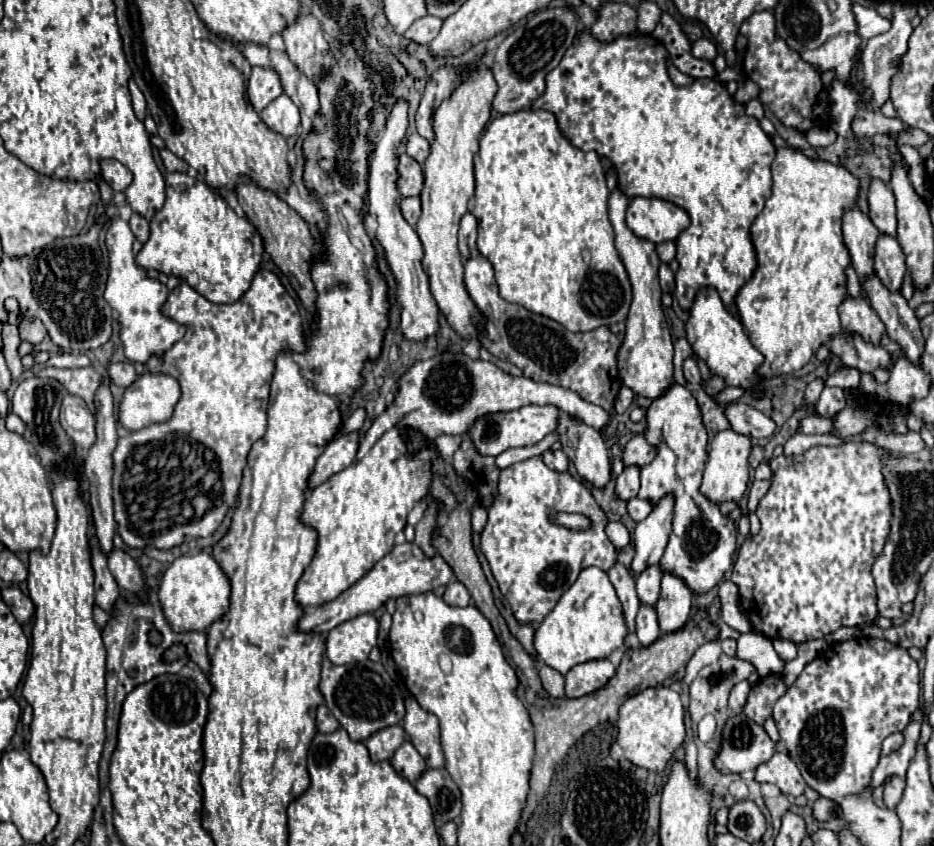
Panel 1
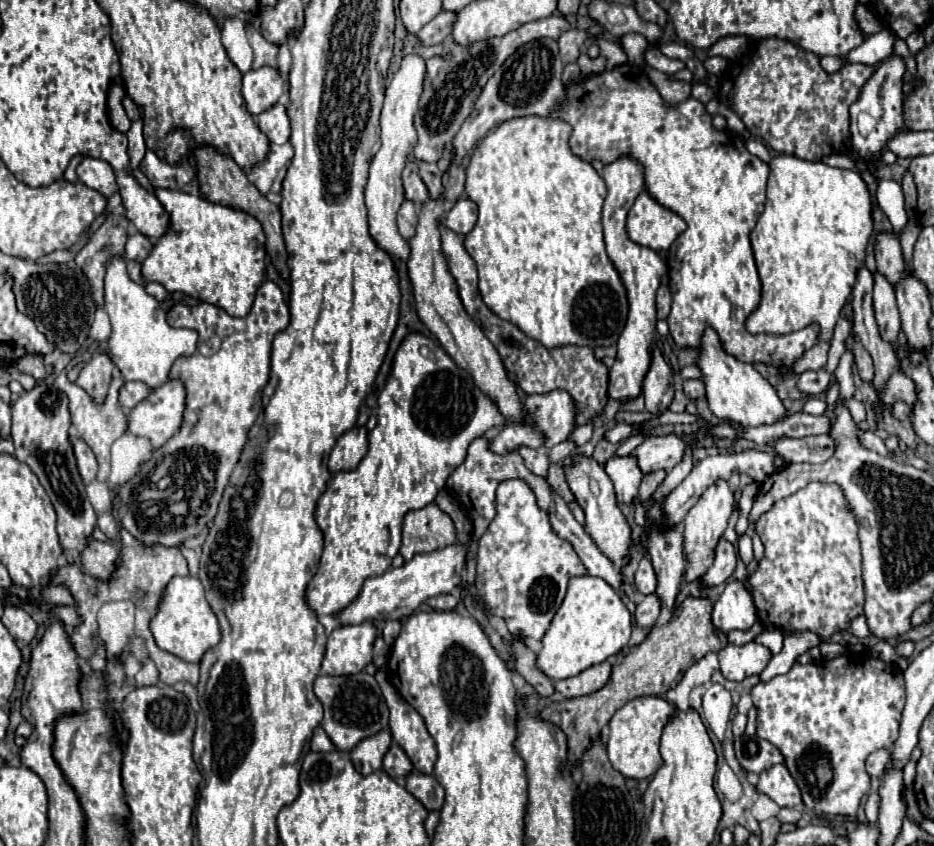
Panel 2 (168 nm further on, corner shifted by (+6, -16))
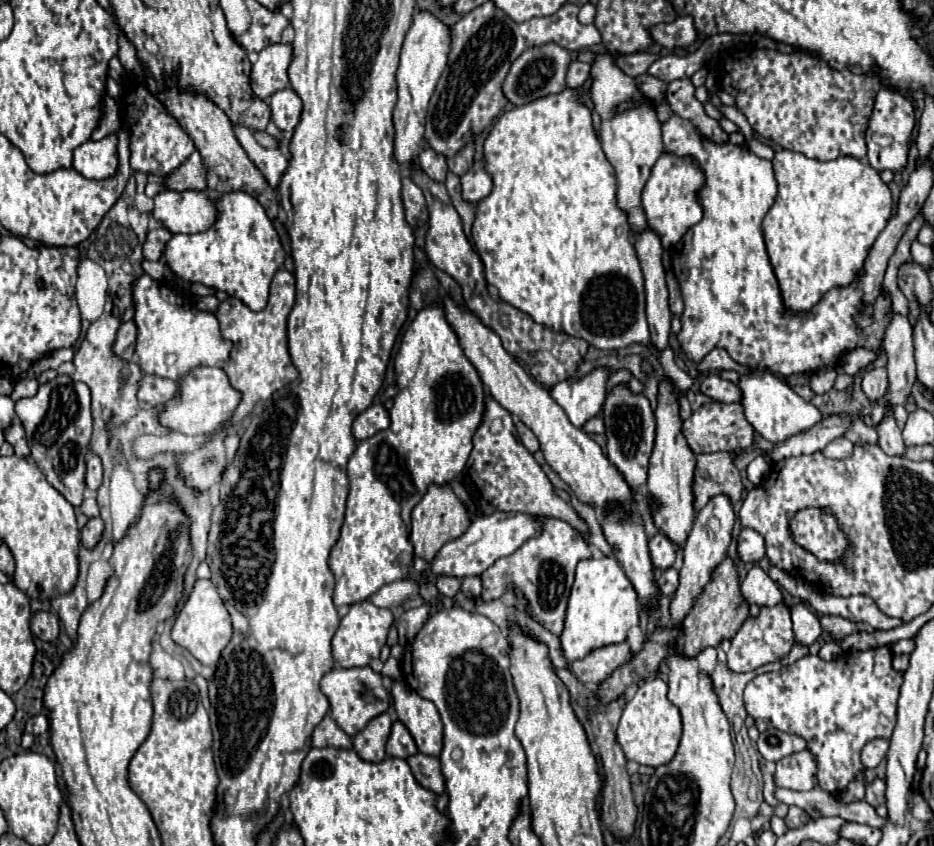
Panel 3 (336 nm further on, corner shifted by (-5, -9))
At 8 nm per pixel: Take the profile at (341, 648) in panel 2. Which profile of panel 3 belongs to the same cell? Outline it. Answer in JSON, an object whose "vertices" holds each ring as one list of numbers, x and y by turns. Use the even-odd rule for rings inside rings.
{"vertices":[[370,601,354,603,348,615,342,617,338,631,332,637,332,655,342,667,366,667,372,659,380,657,382,647,386,645,388,629,394,623,390,609,382,609,372,605]]}

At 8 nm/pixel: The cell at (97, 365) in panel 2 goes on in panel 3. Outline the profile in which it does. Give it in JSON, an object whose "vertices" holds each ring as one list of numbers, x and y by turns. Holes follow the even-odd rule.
{"vertices":[[134,321,122,323,116,339,116,353,120,353,124,359,132,359,134,349,136,349,136,337,138,337,138,327]]}

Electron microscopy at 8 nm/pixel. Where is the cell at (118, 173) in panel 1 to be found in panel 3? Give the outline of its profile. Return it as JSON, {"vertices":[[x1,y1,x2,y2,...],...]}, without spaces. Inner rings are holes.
{"vertices":[[106,135,100,141,88,139,74,149,72,167,86,179,106,179,118,169,118,135]]}

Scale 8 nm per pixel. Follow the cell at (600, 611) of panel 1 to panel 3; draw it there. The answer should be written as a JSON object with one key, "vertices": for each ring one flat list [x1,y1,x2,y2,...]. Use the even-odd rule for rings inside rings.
{"vertices":[[614,557,582,559,576,567,576,581,568,599,566,627,560,635,564,657,572,663,586,657,592,649,626,641,628,629,638,625,638,613,638,595]]}

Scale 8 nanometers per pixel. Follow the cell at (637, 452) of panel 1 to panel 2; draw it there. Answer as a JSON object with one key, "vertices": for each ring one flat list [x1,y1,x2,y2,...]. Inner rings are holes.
{"vertices":[[659,436,659,438,647,438,643,444,639,444,631,456,637,460,637,466,643,474,649,474,653,470,671,470,685,452,685,442,675,436]]}

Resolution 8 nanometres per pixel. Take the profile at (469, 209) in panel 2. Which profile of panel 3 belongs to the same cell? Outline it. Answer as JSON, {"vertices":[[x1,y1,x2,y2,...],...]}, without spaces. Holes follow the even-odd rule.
{"vertices":[[474,161,468,173,462,177,462,197,478,203,492,191,492,177,486,171,484,161]]}

